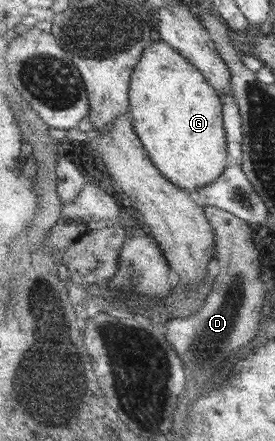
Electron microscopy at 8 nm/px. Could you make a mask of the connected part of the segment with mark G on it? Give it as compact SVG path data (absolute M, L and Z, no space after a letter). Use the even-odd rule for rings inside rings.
M163 40L144 50L135 68L129 112L144 149L172 183L190 193L215 182L227 169L229 155L219 91L186 56Z

